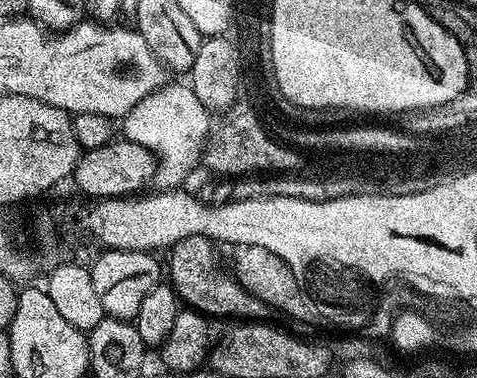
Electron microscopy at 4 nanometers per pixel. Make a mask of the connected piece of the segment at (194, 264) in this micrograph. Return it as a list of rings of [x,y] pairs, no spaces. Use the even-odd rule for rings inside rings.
[[[188,234],[177,240],[169,249],[167,276],[178,297],[188,307],[209,318],[219,316],[235,318],[234,320],[266,321],[268,314],[271,314],[269,304],[251,295],[230,273],[221,272],[211,247],[213,244],[208,237]]]

